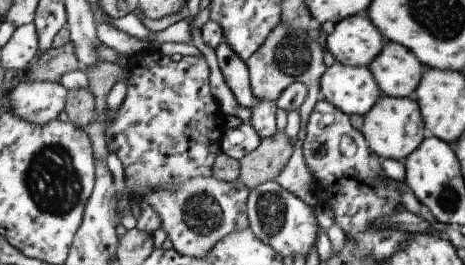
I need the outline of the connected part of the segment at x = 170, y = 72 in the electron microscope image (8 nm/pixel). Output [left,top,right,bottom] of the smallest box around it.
[106,54,225,235]

